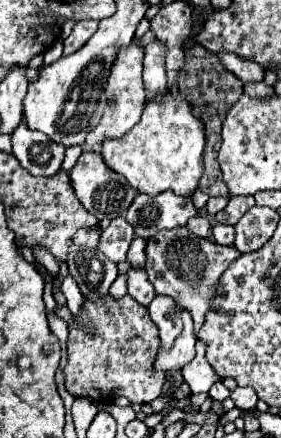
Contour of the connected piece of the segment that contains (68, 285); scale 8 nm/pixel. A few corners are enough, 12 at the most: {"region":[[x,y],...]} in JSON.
{"region":[[70,275],[62,281],[70,313],[80,313],[82,293]]}

